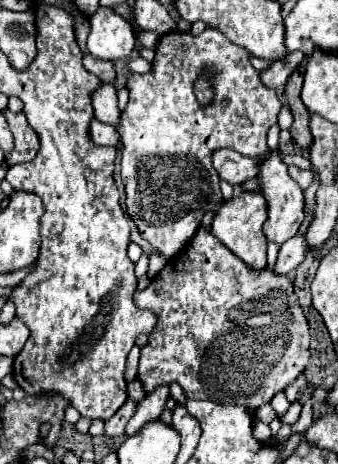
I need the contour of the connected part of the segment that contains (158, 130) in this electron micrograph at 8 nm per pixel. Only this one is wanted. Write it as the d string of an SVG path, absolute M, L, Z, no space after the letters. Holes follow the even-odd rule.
M206 28L200 36L194 36L194 34L182 34L182 32L170 32L170 34L164 34L158 42L158 48L156 48L156 60L154 60L154 68L152 72L148 74L130 74L126 86L130 88L130 100L128 100L128 106L124 108L122 112L122 124L120 124L120 136L122 136L122 142L124 142L124 150L122 150L122 180L126 184L126 206L128 206L128 214L130 218L136 222L140 234L144 240L148 240L164 258L172 258L176 256L176 252L180 252L180 248L184 248L184 244L192 238L192 234L196 232L196 228L200 226L202 222L202 216L208 212L208 210L214 210L214 206L222 200L222 192L220 192L220 178L218 178L218 172L214 170L212 166L212 152L216 148L234 148L236 152L240 154L246 154L246 156L262 156L268 152L268 144L266 144L266 134L270 130L270 126L276 124L278 120L278 112L282 108L276 92L272 88L266 88L262 82L260 82L260 76L258 72L252 68L250 60L248 60L248 52L236 44L232 44L224 34L220 34L218 30L214 28ZM204 68L208 68L208 72L212 72L212 88L214 88L214 98L206 104L206 106L200 106L198 98L196 98L196 82L198 82L198 76L204 72Z

